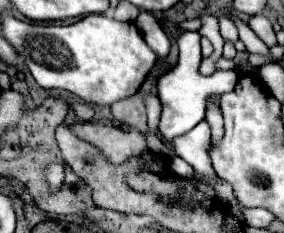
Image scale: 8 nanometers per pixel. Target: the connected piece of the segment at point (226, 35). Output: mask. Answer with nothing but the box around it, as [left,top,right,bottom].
[219,16,238,43]

